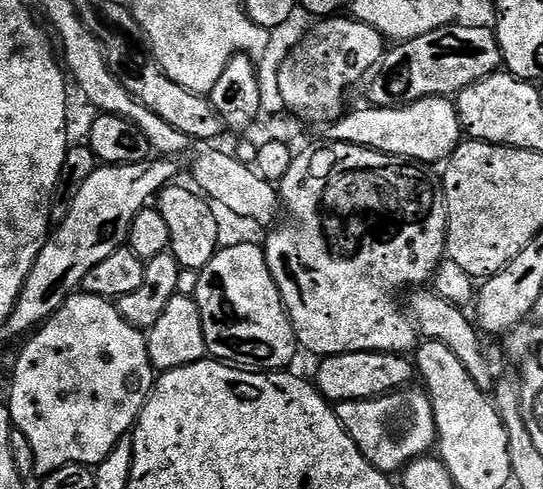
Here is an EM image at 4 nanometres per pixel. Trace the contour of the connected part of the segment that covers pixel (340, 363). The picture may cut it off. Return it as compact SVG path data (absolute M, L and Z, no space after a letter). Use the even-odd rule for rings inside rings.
M377 351L325 355L316 367L314 386L329 403L335 405L358 399L377 399L390 391L404 389L414 379L414 367L405 356L387 355ZM408 362L408 363L407 363Z

